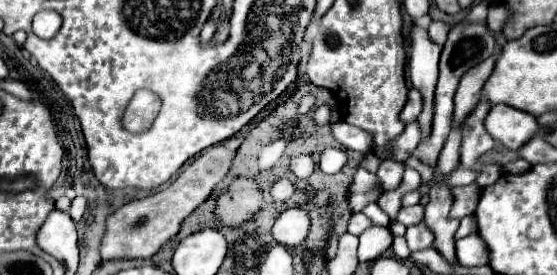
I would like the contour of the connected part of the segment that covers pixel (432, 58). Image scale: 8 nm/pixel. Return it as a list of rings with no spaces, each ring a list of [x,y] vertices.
[[[413,27],[407,65],[411,73],[411,85],[423,93],[423,113],[419,115],[421,137],[431,133],[431,101],[435,95],[435,77],[439,77],[439,55],[441,47],[429,41],[427,31]]]

